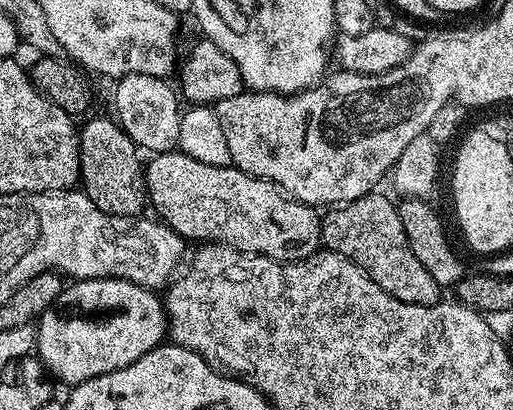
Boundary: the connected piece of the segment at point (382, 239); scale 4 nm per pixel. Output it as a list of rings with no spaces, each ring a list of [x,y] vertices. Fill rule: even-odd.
[[[371,193],[327,210],[321,216],[321,246],[355,263],[369,279],[380,285],[380,289],[384,289],[384,293],[396,297],[396,301],[435,307],[443,298],[444,288],[432,278],[428,269],[424,269],[424,265],[420,265],[416,253],[412,253],[395,200],[378,194]]]

